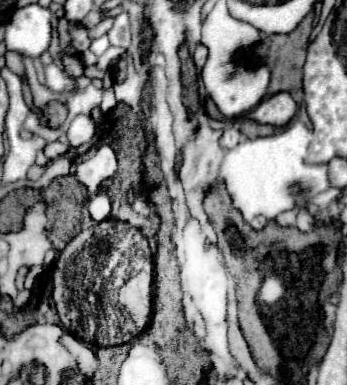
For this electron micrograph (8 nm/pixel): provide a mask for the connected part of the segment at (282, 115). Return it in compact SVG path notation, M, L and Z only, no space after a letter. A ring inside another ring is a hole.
M278 92L266 100L262 100L254 110L248 112L248 118L260 122L260 124L272 124L272 126L286 126L294 114L296 114L298 106L292 100L292 96L288 92Z

